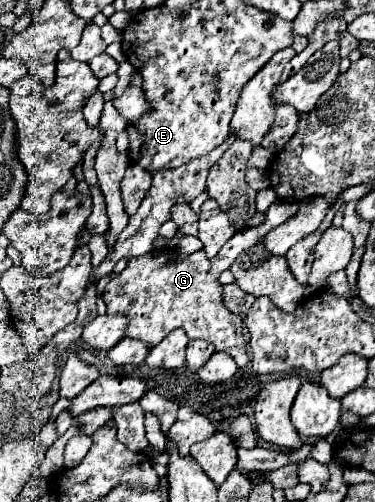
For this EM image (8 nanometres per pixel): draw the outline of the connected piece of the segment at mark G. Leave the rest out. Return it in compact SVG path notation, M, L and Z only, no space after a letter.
M277 200L267 210L267 222L259 228L243 228L219 250L217 256L205 258L205 252L193 252L189 256L179 254L175 248L155 248L145 256L131 258L127 268L113 276L103 290L103 300L109 314L125 314L129 326L125 336L137 338L147 346L157 346L171 330L183 328L191 340L207 340L217 352L229 354L239 368L245 368L249 358L243 338L241 316L229 312L221 304L219 274L231 266L231 262L249 246L257 244L269 230L283 224L297 212L297 202Z

